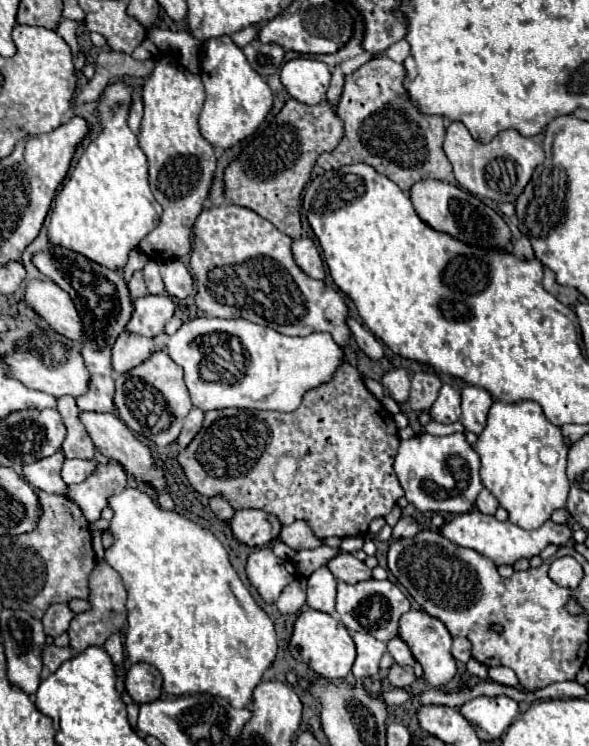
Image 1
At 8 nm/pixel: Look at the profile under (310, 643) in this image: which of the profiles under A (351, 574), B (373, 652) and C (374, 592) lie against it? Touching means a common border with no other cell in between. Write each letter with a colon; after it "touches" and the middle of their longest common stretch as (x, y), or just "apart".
A: apart
B: touches (355, 651)
C: touches (342, 624)

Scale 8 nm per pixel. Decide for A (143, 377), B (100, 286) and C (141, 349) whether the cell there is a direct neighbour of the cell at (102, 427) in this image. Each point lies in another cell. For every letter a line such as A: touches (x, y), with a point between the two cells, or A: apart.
A: touches (128, 426)
B: touches (97, 411)
C: apart

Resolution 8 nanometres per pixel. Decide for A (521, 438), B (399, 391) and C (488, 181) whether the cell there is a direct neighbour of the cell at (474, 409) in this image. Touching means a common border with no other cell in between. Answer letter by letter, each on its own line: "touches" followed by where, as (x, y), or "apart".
A: touches (486, 418)
B: apart
C: apart

